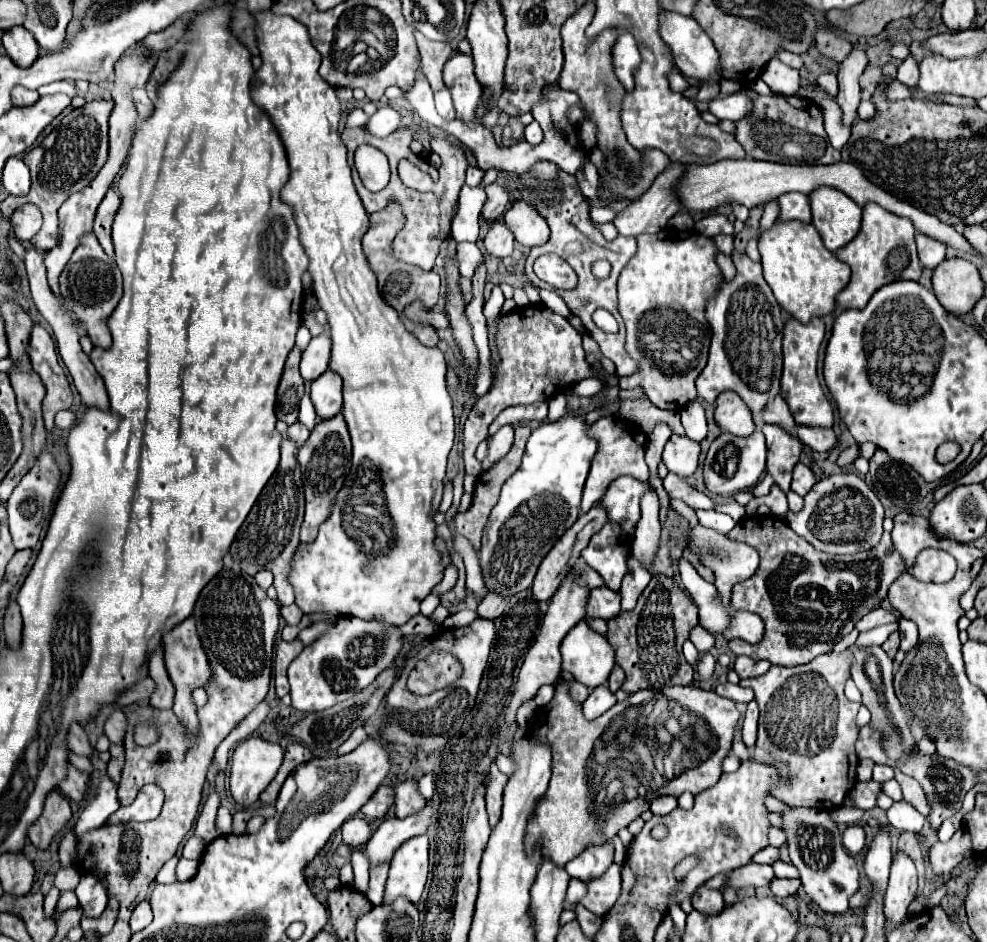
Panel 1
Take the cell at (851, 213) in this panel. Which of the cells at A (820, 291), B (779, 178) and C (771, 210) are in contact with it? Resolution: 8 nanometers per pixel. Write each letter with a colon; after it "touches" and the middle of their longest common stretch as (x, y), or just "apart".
A: touches (822, 238)
B: touches (837, 189)
C: apart

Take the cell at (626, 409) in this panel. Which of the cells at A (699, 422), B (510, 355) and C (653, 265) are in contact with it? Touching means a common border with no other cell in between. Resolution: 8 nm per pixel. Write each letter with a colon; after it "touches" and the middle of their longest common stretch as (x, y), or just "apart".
A: touches (682, 423)
B: apart
C: touches (660, 406)

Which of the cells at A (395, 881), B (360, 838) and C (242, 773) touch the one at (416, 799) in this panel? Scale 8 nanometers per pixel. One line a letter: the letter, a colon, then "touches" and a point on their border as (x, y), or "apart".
A: apart
B: apart
C: apart

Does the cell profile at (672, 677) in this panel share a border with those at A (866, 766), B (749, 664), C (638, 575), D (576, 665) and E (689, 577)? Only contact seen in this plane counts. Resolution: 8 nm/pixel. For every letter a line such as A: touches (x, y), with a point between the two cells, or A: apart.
A: apart
B: apart
C: touches (639, 595)
D: touches (612, 648)
E: touches (687, 592)

